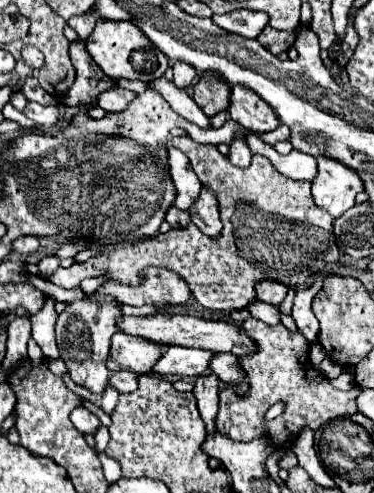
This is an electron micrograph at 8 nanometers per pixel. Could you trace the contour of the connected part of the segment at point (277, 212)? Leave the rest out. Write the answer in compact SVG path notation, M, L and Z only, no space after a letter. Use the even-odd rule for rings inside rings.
M185 137L185 141L175 143L179 151L183 151L189 161L193 171L197 173L199 181L207 189L215 189L217 201L219 201L219 213L223 221L223 233L221 239L211 239L203 235L199 229L191 223L186 228L171 228L167 233L159 233L147 241L141 243L126 244L119 243L113 248L106 247L103 253L93 255L85 263L73 263L69 269L57 269L55 275L51 275L51 283L65 287L65 289L75 289L79 283L87 277L103 277L113 279L121 285L137 285L141 283L141 271L147 267L163 267L169 271L175 271L177 275L187 281L191 287L193 297L207 309L219 309L219 311L239 311L247 309L255 299L255 287L257 283L271 279L279 281L287 287L301 287L307 283L307 279L327 265L333 265L339 261L341 251L337 247L337 239L333 233L333 217L327 215L327 211L319 209L313 201L311 195L311 183L309 181L293 181L279 173L271 161L263 155L253 155L253 163L247 169L233 167L227 157L219 153L215 145L199 145L193 139Z

